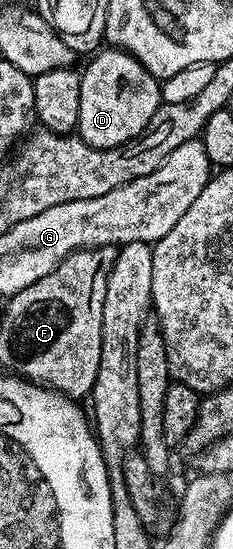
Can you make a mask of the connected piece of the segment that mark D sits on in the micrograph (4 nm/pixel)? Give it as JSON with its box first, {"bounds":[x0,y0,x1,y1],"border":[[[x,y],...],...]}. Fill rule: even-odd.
{"bounds":[76,49,163,149],"border":[[[102,49],[91,59],[94,60],[80,71],[80,117],[76,134],[96,149],[119,147],[124,141],[136,138],[163,103],[160,81],[126,51]]]}

